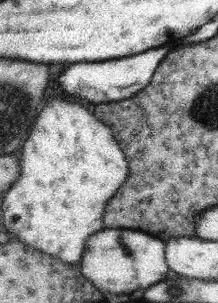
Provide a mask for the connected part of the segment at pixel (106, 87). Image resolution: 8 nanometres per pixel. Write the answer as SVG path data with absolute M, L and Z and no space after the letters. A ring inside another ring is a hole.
M159 46L145 50L144 53L133 56L109 59L105 62L79 62L71 64L63 74L59 74L57 84L61 92L69 99L87 100L93 104L99 102L118 102L133 97L152 81L157 66L164 60L172 46Z

